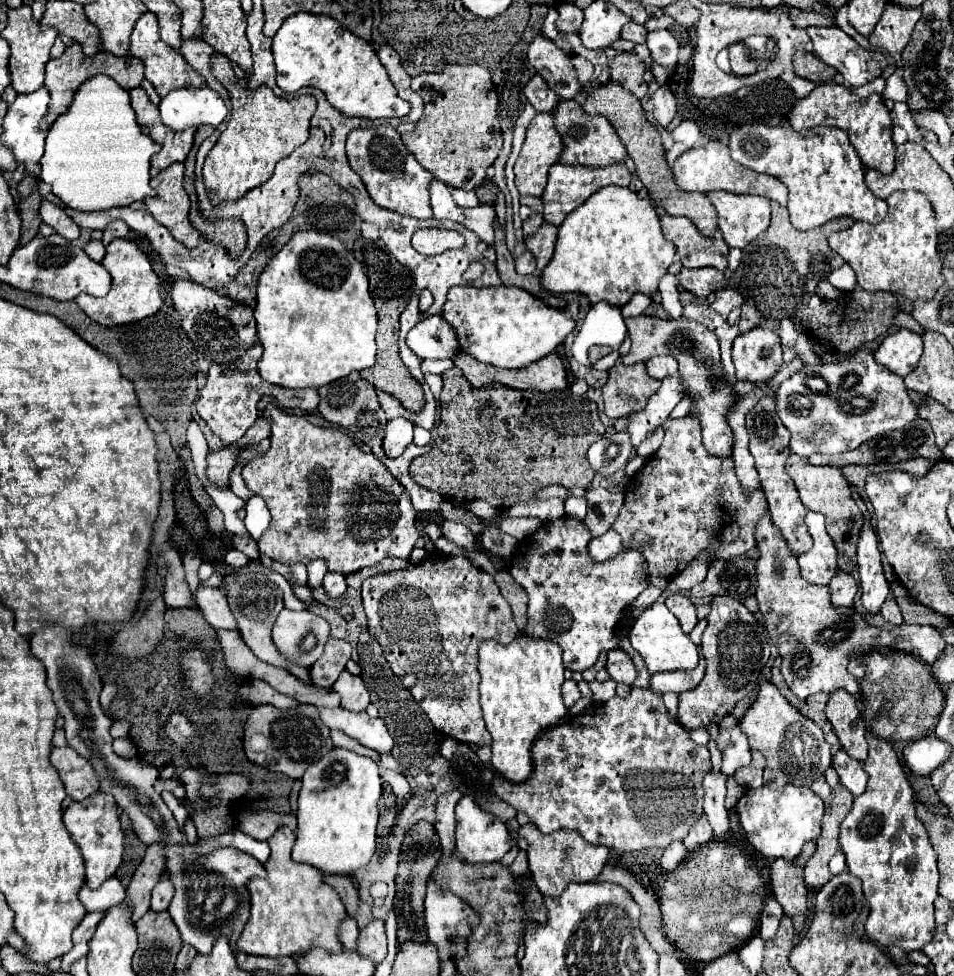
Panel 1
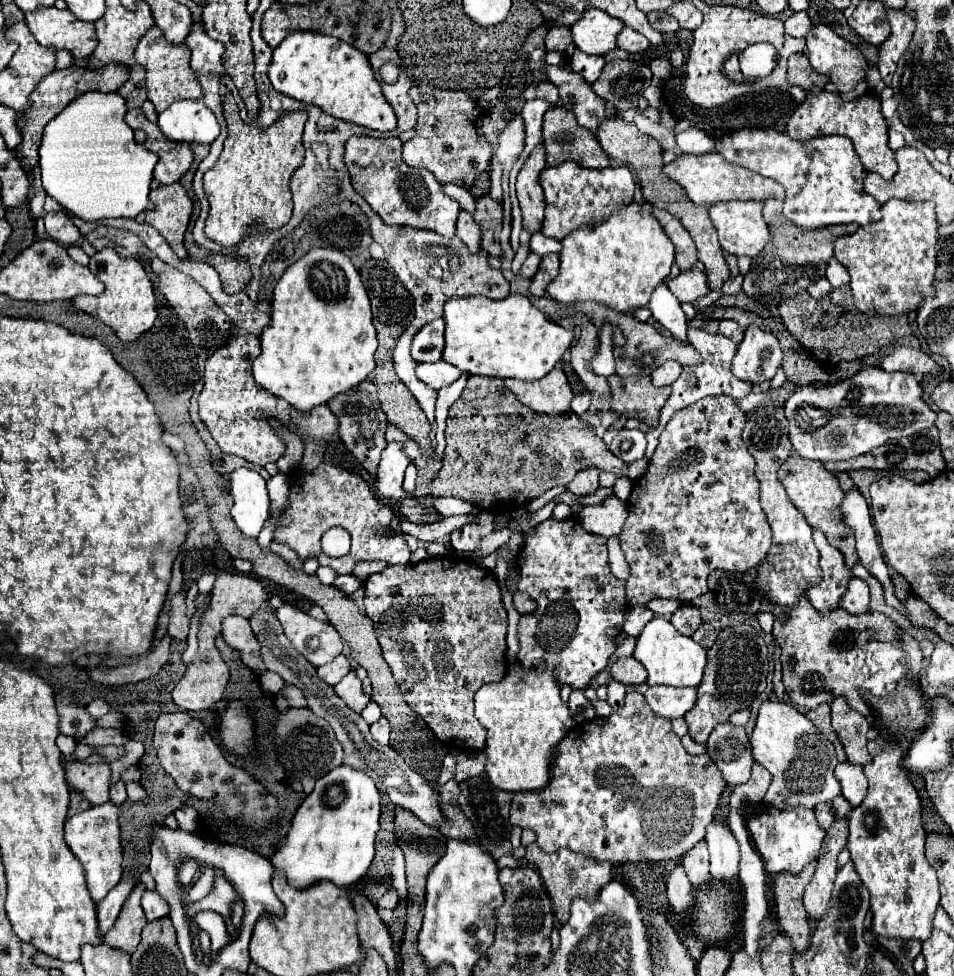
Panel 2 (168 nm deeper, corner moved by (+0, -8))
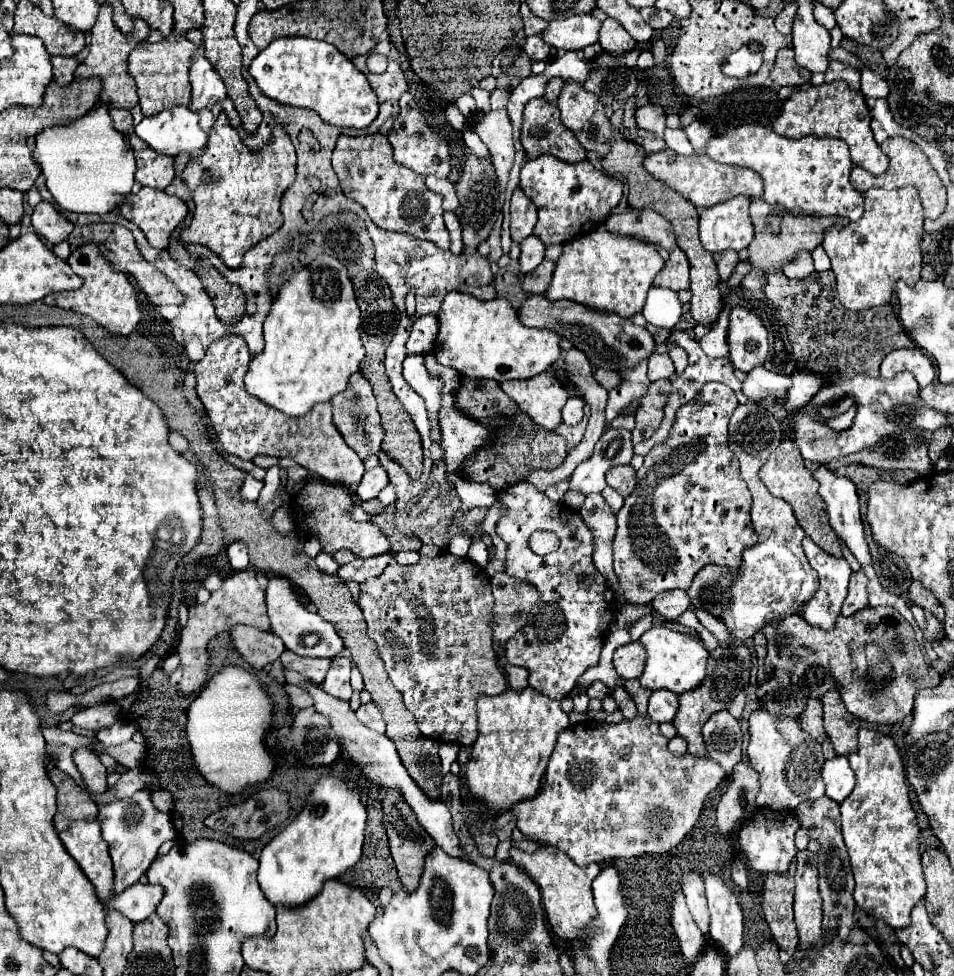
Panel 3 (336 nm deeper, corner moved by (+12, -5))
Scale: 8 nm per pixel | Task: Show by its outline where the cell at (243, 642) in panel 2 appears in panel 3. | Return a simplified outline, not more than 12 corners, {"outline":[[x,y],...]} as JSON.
{"outline":[[235,625],[233,647],[253,669],[285,651],[269,631]]}

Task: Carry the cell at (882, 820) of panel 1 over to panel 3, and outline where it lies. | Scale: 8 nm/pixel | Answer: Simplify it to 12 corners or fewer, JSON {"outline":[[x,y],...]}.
{"outline":[[859,731],[841,803],[855,903],[891,929],[925,897],[895,741]]}

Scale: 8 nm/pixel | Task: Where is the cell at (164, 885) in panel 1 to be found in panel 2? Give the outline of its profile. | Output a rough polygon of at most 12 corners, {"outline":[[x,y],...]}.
{"outline":[[145,890],[141,908],[149,922],[165,918],[169,904]]}

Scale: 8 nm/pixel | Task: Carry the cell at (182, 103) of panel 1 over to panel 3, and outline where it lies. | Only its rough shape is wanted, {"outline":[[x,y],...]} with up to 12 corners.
{"outline":[[185,105],[145,117],[135,133],[161,155],[197,155],[207,145]]}

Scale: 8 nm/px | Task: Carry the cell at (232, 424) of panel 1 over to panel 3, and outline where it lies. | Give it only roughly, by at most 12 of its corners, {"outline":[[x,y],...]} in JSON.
{"outline":[[241,335],[195,365],[215,445],[289,457],[325,481],[365,473],[331,403],[289,417],[243,387]]}

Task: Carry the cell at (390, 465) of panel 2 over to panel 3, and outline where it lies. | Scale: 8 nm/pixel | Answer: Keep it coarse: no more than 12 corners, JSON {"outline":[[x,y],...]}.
{"outline":[[377,465],[363,475],[357,497],[375,499],[389,483],[385,467]]}

